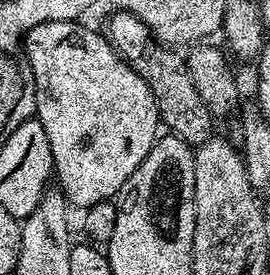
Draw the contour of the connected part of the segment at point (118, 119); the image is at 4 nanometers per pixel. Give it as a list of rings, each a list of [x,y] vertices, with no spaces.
[[[48,20],[23,37],[25,57],[29,59],[37,91],[35,118],[47,130],[47,142],[51,142],[55,180],[61,183],[58,185],[66,201],[80,210],[112,201],[159,139],[157,103],[147,82],[139,78],[129,61],[110,46],[102,33],[100,36],[83,25],[76,20]]]

